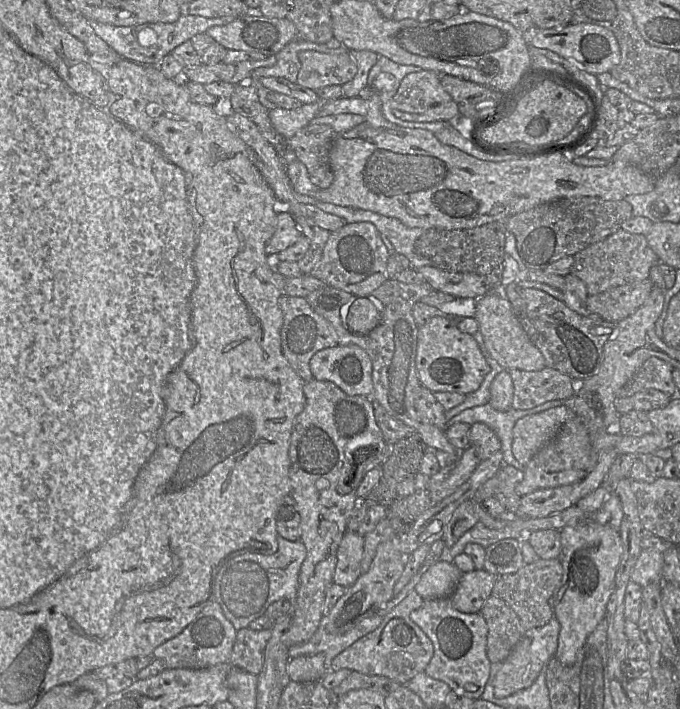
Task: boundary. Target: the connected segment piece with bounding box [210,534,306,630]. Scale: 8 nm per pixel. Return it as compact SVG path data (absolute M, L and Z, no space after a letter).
M278 534L278 550L273 554L262 554L249 550L240 550L222 561L213 571L212 598L222 608L225 617L236 630L248 628L249 624L264 616L267 608L280 599L288 599L295 609L298 590L298 577L301 565L306 558L306 547L300 541L289 541Z

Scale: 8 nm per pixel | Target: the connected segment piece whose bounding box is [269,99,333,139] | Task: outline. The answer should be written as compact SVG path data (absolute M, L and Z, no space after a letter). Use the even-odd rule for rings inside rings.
M319 99L313 104L303 104L301 107L292 110L280 107L270 109L270 121L284 139L290 139L301 128L308 125L312 119L318 117L318 113L328 101L333 100Z

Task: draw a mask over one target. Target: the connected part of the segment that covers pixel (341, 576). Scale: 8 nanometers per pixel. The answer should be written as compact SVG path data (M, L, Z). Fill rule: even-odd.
M345 531L337 550L333 582L349 587L360 576L360 562L364 550L364 537L357 532Z

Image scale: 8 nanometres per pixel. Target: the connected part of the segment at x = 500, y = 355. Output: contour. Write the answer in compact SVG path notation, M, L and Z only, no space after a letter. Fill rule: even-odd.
M489 291L477 299L474 317L478 322L486 349L504 370L539 371L546 367L544 356L523 330L503 292Z

